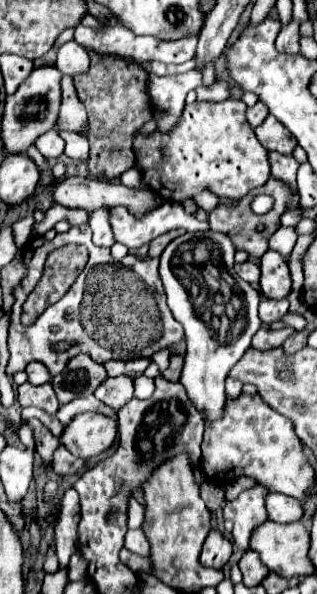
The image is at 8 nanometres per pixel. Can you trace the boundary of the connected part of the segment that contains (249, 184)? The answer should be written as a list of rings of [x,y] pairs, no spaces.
[[[238,99],[196,101],[186,105],[180,121],[168,131],[134,137],[136,169],[144,183],[168,203],[182,205],[202,191],[218,197],[242,199],[270,177],[268,151],[260,145],[246,119],[246,105]]]

